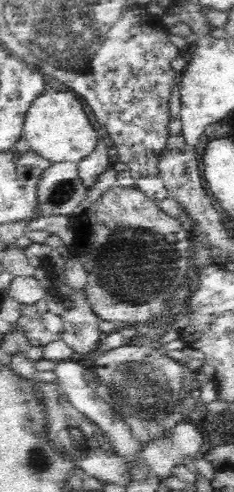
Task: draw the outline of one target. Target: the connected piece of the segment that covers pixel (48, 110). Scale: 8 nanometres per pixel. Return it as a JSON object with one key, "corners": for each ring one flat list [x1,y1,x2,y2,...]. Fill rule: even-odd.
{"corners":[[48,86,45,87,43,95,37,97,29,111,28,119,23,126,23,135,30,149,38,157,51,164,74,163,77,166,91,153,95,153,100,137,91,125,81,101,72,91,57,91]]}

